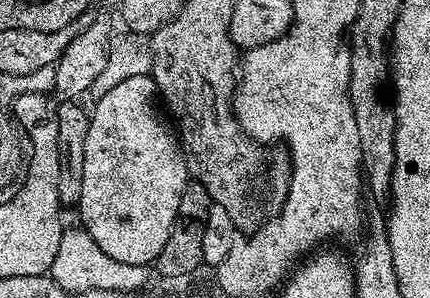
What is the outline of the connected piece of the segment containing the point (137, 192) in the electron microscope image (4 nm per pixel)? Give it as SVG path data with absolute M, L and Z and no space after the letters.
M153 75L121 77L116 82L116 86L112 86L108 91L103 92L93 103L94 108L92 107L90 112L88 138L84 138L84 183L80 189L80 198L76 205L78 216L82 219L79 220L81 227L85 228L87 234L94 239L96 246L100 246L100 250L104 250L104 254L116 258L116 262L153 265L154 259L160 254L160 250L164 250L164 242L168 242L168 234L172 230L180 210L180 194L184 194L184 186L191 179L190 172L186 168L186 155L182 152L180 137L160 107L158 87L154 85Z

